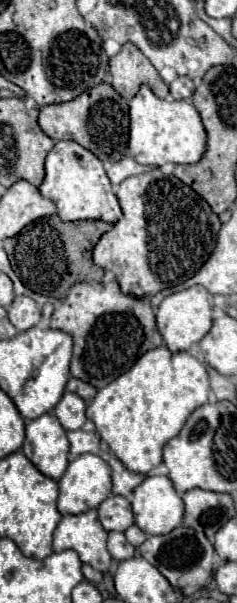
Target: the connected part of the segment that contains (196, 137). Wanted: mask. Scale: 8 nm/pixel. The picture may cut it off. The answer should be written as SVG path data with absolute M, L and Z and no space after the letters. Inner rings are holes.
M142 85L140 91L136 93L136 97L130 101L130 143L128 143L128 149L140 165L160 167L164 163L174 163L174 165L198 163L202 159L202 155L206 153L206 129L202 125L200 113L196 111L196 107L192 103L160 99L146 85Z

